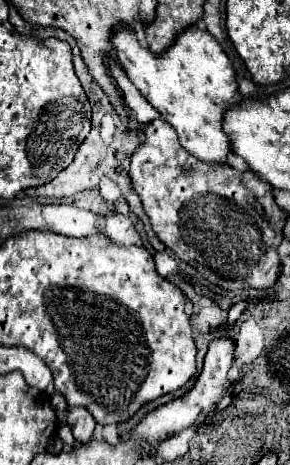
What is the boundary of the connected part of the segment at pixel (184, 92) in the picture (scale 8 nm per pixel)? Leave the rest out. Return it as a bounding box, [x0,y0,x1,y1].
[112,27,244,163]

